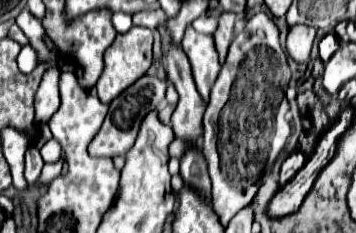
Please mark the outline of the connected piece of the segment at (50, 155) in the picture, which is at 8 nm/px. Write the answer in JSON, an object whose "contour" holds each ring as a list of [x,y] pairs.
{"contour":[[[50,139],[50,141],[46,141],[44,145],[42,145],[42,149],[40,149],[40,154],[44,161],[58,161],[58,157],[60,157],[60,153],[62,153],[62,149],[60,149],[60,143],[56,141],[56,139]]]}

